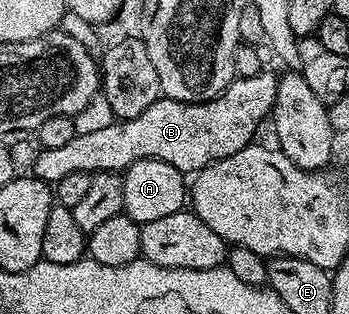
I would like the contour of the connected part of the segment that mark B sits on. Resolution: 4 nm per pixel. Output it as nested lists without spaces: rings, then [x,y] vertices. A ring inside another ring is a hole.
[[[266,69],[254,76],[234,78],[220,96],[210,101],[188,103],[161,96],[138,118],[115,120],[114,125],[78,134],[61,147],[39,148],[33,176],[39,181],[57,183],[64,175],[72,175],[72,171],[121,174],[140,159],[160,159],[172,163],[183,175],[197,174],[204,166],[253,142],[260,123],[273,112],[277,87],[277,74]]]

